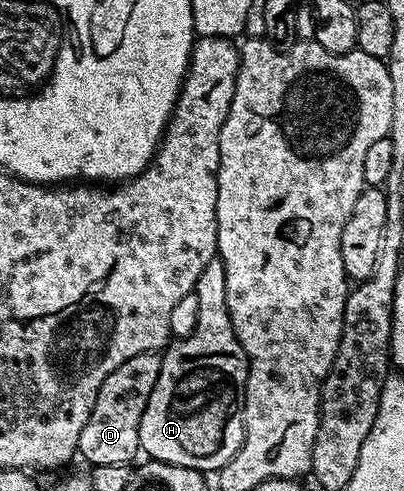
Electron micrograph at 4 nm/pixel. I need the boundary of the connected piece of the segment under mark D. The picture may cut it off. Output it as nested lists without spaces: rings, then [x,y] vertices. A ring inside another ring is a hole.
[[[156,352],[130,356],[130,360],[126,360],[126,364],[118,364],[118,368],[114,368],[114,372],[106,376],[102,388],[98,388],[94,408],[76,445],[79,457],[84,457],[89,467],[102,464],[127,466],[137,461],[136,454],[141,453],[138,424],[142,424],[142,412],[146,412],[150,392],[154,392],[154,384],[160,371],[160,359],[161,355]]]

